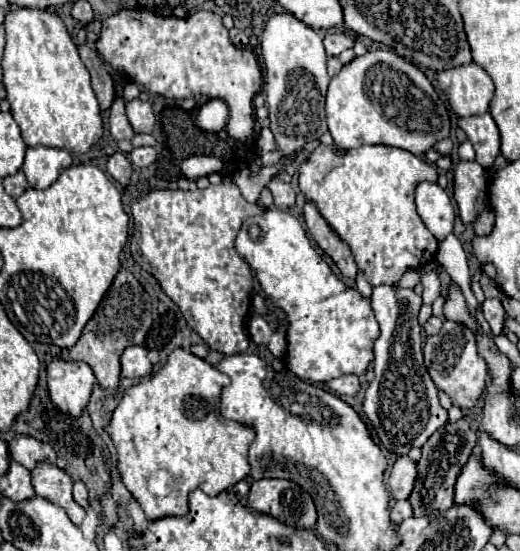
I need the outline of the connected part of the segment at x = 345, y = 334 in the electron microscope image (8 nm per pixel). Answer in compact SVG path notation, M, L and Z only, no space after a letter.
M268 209L268 219L256 217L258 229L242 227L236 251L256 273L262 291L288 315L284 365L304 381L328 383L342 375L364 375L374 359L374 341L380 335L370 299L348 287L310 245L300 221Z

